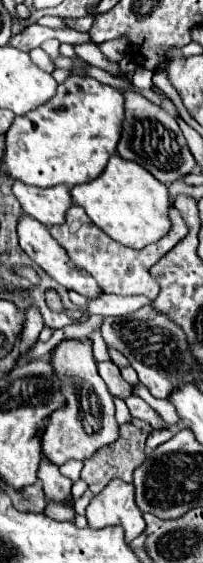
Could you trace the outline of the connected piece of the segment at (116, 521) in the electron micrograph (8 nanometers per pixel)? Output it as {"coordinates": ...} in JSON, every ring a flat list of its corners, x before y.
{"coordinates":[[113,479,99,495,95,495,87,507,89,527,101,529,105,525,121,525,125,529,125,541,131,543,143,533,145,521,135,505,133,485]]}

